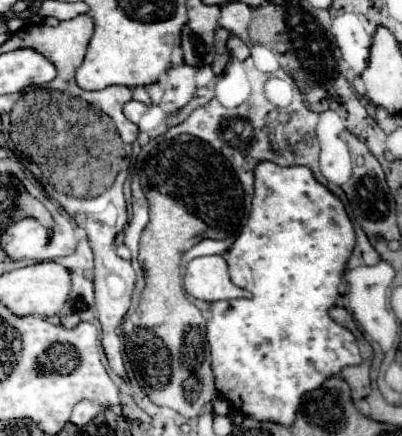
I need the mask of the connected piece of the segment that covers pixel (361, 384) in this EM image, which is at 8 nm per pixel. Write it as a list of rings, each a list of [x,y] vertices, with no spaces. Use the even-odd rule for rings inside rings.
[[[361,362],[359,366],[347,366],[341,376],[349,382],[351,386],[351,394],[353,394],[353,400],[361,400],[365,396],[369,396],[371,392],[371,378],[369,378],[369,370],[371,370],[371,364],[369,362]]]

